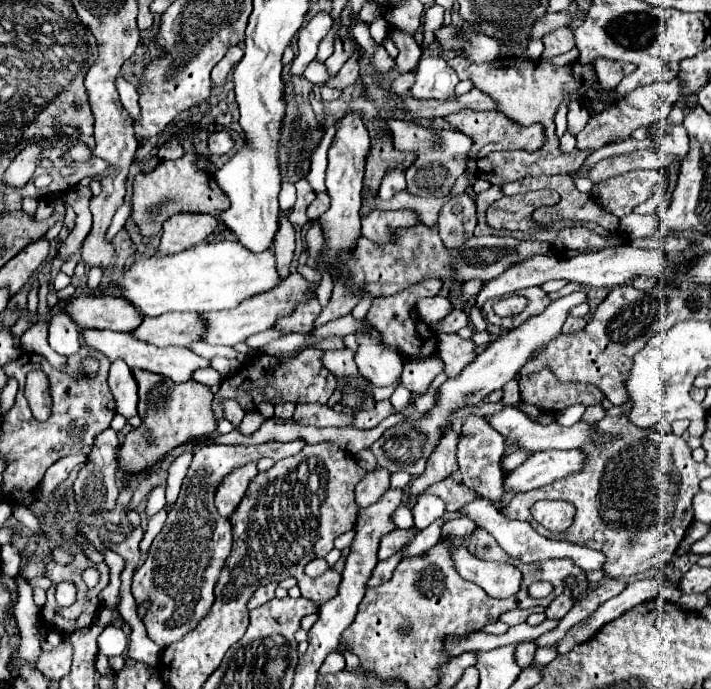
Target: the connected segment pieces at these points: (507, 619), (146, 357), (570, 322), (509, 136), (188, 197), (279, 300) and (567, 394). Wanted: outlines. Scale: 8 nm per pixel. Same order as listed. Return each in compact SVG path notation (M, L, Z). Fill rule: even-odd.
M533 607L533 609L513 609L512 611L507 611L507 613L503 613L501 617L499 617L499 621L503 621L503 623L507 623L507 625L519 625L519 623L523 623L531 613L539 613L539 611L543 611L541 607Z
M85 329L83 333L85 343L101 353L105 353L111 361L121 357L125 359L125 363L129 367L137 367L137 369L145 369L151 373L159 373L165 375L167 379L171 379L173 383L185 383L189 379L193 379L193 373L197 369L205 369L211 367L211 361L195 355L193 351L185 349L185 347L155 347L149 343L139 343L139 339L131 339L131 333L117 333L117 331L99 331L99 329Z
M569 316L564 323L562 333L572 334L579 331L581 327L585 327L584 318Z
M463 109L459 113L447 115L445 121L449 121L461 133L475 139L475 145L471 149L471 157L479 157L479 155L485 157L485 155L489 155L493 151L507 151L507 149L535 151L535 149L541 147L541 143L535 143L535 141L543 141L543 127L541 125L519 127L519 123L507 119L507 115L503 115L501 111L469 111L469 109Z
M189 149L177 161L159 161L159 165L153 171L135 175L135 181L133 181L133 221L139 227L143 237L157 237L161 233L161 231L155 233L145 223L149 221L147 209L157 205L157 203L161 203L161 201L165 201L165 199L171 199L171 203L165 205L163 211L167 211L167 213L171 211L171 215L173 213L207 213L207 215L213 215L217 219L215 235L221 235L221 233L227 231L227 225L217 215L227 211L227 207L231 207L229 199L219 189L219 185L215 183L215 179L211 175L195 171L193 159L195 159L195 149Z
M293 265L291 275L273 291L245 299L235 309L203 313L203 319L207 321L207 333L205 333L203 341L211 343L211 345L235 345L235 343L245 341L247 337L251 337L255 333L261 333L261 331L275 327L275 319L279 319L279 315L287 315L287 311L291 311L291 307L295 307L295 299L299 299L299 291L303 291L303 277L297 273L297 269Z
M543 369L541 373L531 377L523 377L519 381L519 389L525 403L551 411L563 411L565 407L575 403L595 405L603 399L603 393L595 385L559 383L549 369Z

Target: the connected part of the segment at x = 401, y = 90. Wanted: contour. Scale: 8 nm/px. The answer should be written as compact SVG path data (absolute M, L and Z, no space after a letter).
M401 73L401 75L393 81L391 91L393 91L395 95L405 95L413 85L415 85L415 73Z

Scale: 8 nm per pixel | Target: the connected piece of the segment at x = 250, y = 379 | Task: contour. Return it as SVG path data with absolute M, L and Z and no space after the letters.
M305 349L291 359L279 359L271 355L257 355L249 359L233 377L221 383L221 389L213 397L213 411L217 421L223 419L223 401L235 399L245 413L253 413L261 403L281 405L281 403L321 403L327 405L329 397L337 389L335 375L323 365L323 353L319 349Z

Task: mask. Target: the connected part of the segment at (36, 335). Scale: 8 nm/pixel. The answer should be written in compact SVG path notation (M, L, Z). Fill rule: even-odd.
M49 281L41 284L38 293L39 303L37 309L39 320L35 326L32 326L20 337L20 342L22 349L45 356L53 367L60 369L67 363L67 358L54 352L48 343L48 321L52 317L51 309L47 304L49 285Z

